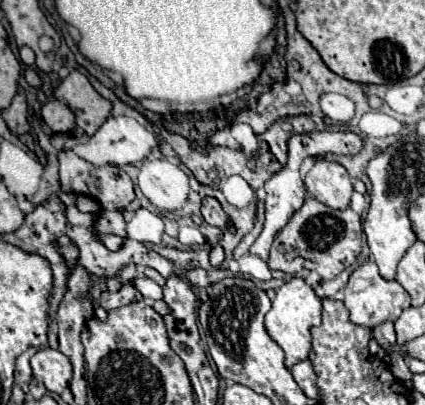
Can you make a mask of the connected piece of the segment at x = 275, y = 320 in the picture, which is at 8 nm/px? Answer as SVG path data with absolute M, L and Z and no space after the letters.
M291 278L285 282L275 300L271 310L265 316L265 328L269 336L283 348L285 352L285 364L291 368L295 362L305 360L311 350L311 328L321 324L321 298L305 284L303 278Z

